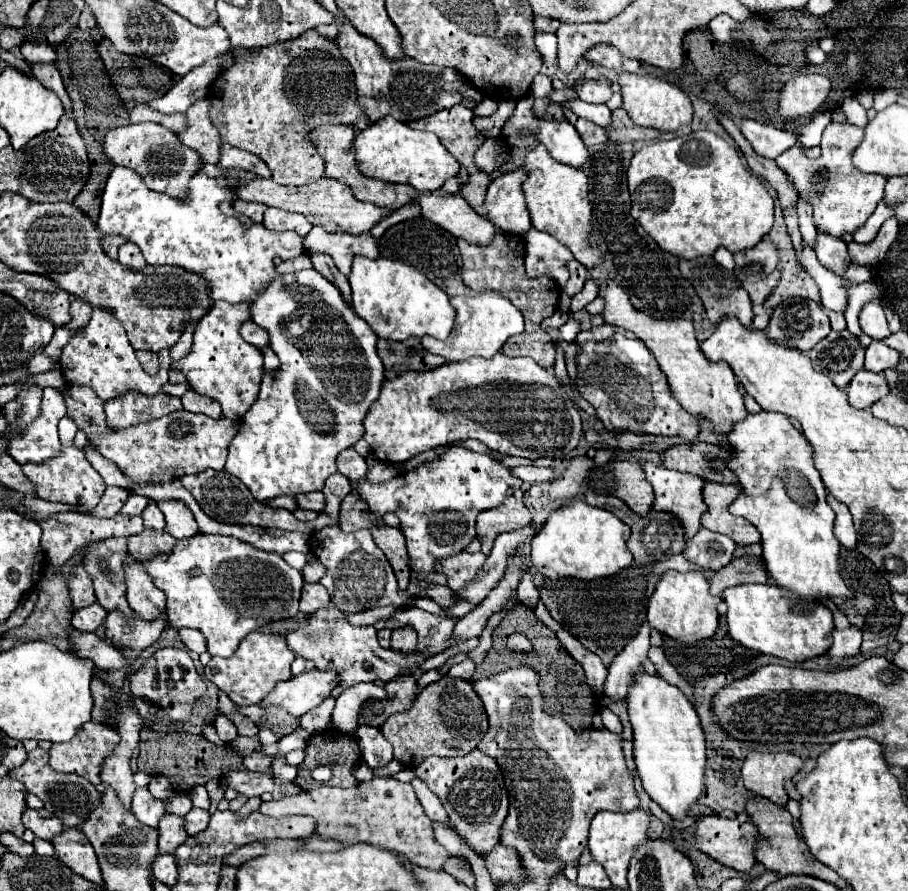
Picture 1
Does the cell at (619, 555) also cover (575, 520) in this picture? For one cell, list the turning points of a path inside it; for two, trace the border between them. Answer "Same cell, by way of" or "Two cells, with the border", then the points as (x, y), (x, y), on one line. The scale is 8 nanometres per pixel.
Same cell, by way of (619, 554), (599, 545)

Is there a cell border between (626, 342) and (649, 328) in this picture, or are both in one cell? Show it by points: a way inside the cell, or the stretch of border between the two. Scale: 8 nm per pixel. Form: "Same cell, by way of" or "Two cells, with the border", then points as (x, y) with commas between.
Two cells, with the border (606, 323), (631, 331), (639, 340), (642, 340), (642, 343), (645, 343), (645, 346), (655, 355), (659, 368), (661, 368), (668, 381)

